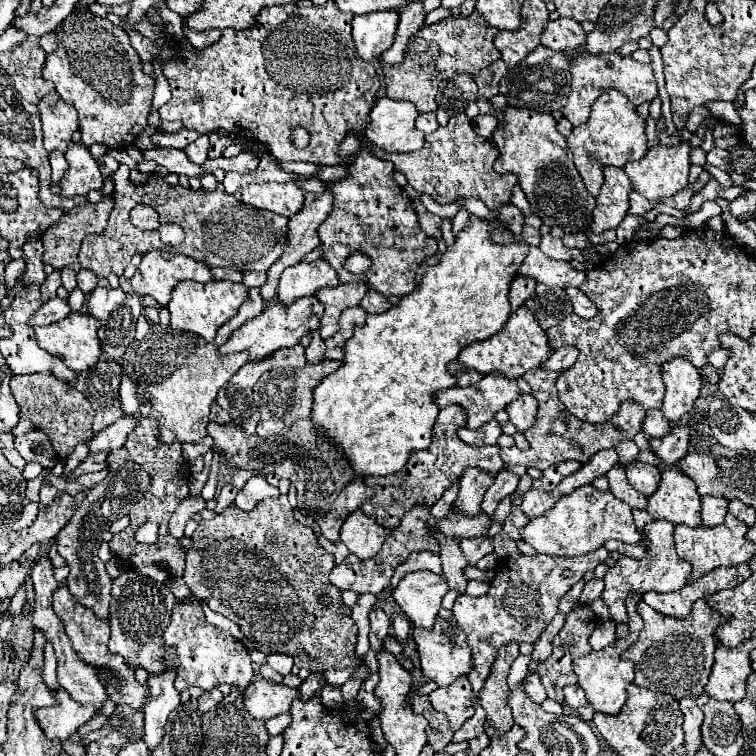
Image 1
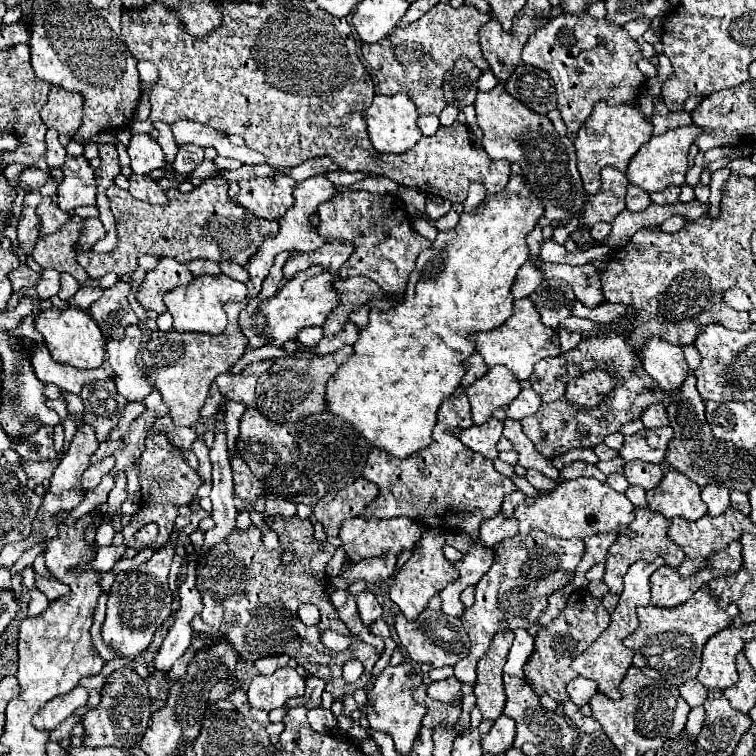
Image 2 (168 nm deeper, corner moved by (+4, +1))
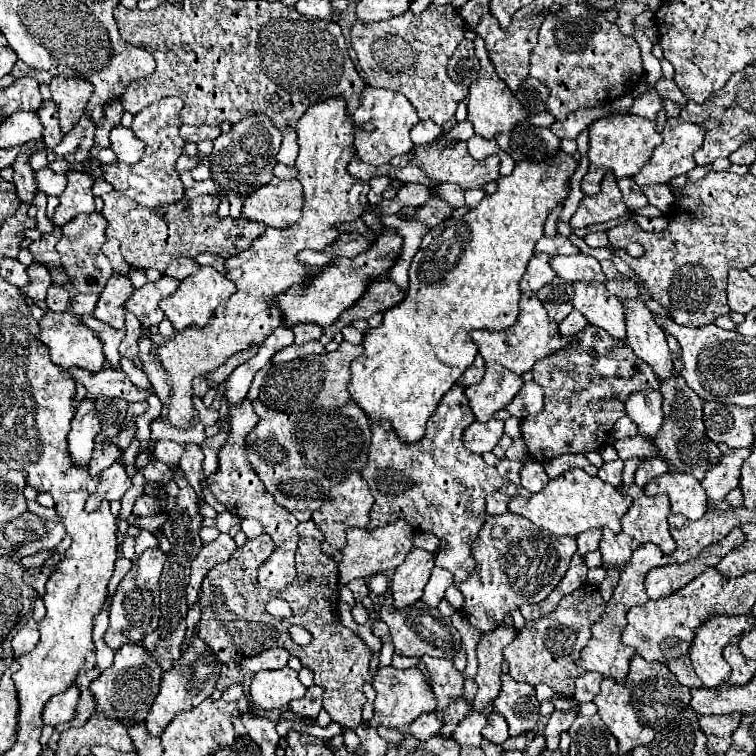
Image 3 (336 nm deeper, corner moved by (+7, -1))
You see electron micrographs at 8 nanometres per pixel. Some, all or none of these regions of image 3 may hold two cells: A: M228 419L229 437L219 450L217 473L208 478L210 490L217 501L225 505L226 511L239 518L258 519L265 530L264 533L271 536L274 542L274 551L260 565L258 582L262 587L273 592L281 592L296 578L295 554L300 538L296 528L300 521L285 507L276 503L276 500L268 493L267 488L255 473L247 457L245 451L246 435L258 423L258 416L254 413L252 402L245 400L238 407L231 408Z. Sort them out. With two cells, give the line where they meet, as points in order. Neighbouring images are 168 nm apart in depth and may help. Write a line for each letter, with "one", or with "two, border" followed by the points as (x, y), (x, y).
A: one

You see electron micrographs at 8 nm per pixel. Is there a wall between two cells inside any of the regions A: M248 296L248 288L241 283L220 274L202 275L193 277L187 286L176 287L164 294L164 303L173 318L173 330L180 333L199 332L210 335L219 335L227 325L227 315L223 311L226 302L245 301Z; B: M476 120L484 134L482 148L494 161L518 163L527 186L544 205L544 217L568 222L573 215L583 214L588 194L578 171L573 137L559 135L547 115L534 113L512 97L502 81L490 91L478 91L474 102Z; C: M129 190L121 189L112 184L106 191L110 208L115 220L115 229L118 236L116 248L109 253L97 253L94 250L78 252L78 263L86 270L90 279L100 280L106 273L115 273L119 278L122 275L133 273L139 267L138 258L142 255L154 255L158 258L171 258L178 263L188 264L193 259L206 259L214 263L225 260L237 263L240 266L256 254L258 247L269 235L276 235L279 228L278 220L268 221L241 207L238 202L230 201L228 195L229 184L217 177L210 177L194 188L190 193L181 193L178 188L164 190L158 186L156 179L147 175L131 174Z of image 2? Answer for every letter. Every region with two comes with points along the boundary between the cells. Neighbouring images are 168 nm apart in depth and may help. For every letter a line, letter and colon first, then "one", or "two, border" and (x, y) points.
A: one
B: one
C: two, border (167, 190), (168, 201), (163, 205), (140, 200), (128, 191)

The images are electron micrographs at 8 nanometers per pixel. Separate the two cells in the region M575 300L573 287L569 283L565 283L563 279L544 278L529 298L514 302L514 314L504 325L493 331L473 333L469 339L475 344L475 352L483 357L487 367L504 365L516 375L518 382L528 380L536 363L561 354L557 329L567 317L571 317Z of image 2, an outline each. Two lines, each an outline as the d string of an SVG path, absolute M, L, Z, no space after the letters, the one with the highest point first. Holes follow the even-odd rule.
M544 278L542 284L529 296L536 306L541 322L546 327L557 330L567 317L571 317L576 296L573 287L563 279Z
M530 298L514 302L514 314L510 319L493 331L478 332L470 335L469 339L475 344L475 352L483 357L487 367L504 365L518 382L528 380L536 363L547 357L557 357L561 354L561 346L557 330L546 327L541 322L540 314Z

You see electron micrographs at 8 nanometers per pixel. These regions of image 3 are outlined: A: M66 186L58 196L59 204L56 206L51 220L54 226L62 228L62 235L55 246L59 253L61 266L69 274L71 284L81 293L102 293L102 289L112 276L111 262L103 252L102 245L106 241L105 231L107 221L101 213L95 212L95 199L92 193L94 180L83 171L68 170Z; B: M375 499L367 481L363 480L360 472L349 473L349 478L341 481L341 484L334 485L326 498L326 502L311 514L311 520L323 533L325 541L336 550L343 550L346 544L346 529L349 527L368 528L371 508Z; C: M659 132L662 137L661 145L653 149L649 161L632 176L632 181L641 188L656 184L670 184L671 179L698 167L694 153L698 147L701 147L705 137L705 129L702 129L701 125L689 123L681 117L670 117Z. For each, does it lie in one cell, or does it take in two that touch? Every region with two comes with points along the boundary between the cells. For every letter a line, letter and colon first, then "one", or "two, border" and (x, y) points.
A: two, border (94, 212), (80, 213), (62, 228)
B: one
C: one

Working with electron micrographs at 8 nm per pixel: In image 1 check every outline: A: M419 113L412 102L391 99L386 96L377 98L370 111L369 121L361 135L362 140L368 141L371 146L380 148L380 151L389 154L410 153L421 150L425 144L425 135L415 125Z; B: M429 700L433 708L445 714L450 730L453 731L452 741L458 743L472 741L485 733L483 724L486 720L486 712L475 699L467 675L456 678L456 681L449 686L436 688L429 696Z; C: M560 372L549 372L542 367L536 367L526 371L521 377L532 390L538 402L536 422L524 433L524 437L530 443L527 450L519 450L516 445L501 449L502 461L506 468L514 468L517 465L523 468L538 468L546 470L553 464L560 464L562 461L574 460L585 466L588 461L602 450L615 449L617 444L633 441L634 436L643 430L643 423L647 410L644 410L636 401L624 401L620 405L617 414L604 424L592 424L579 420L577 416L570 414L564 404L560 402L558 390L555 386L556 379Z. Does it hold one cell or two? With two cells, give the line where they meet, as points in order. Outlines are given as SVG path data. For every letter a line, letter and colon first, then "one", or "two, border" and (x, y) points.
A: one
B: two, border (475, 699), (472, 702), (473, 713), (453, 732)
C: one

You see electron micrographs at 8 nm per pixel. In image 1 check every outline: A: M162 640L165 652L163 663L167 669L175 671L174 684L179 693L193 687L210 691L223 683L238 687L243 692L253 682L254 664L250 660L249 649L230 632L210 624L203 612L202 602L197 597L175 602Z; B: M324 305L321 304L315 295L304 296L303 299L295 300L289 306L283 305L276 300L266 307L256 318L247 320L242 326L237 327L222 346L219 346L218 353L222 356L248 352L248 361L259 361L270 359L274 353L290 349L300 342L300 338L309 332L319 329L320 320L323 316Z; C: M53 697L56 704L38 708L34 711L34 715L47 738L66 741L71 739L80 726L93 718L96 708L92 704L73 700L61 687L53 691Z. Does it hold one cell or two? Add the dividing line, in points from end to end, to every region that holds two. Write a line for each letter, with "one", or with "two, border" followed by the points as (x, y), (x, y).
A: one
B: one
C: one

